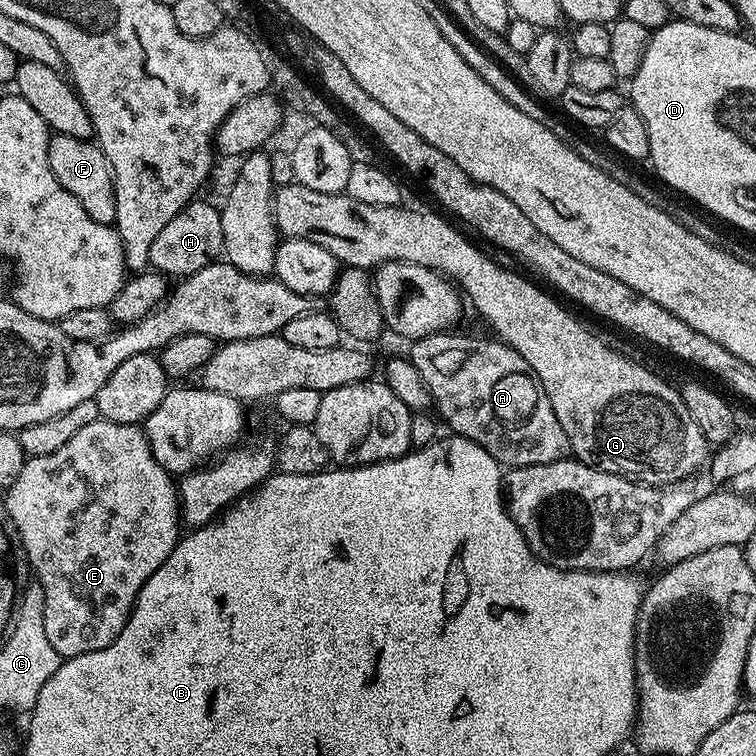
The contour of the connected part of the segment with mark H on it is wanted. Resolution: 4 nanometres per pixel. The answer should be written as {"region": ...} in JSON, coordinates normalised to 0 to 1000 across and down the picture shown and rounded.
{"region":[[[255,262],[239,280],[230,283],[198,323],[197,351],[218,366],[242,368],[257,362],[282,348],[296,332],[291,275],[265,263]]]}

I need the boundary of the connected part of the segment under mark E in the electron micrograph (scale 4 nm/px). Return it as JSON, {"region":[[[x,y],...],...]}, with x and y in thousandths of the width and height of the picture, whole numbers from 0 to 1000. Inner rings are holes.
{"region":[[[136,553],[119,558],[71,601],[36,604],[8,653],[5,672],[26,708],[25,724],[32,724],[48,755],[46,766],[58,782],[66,854],[82,870],[146,854],[161,839],[193,765],[225,738],[241,708],[234,636],[204,606],[189,565],[152,561]]]}

